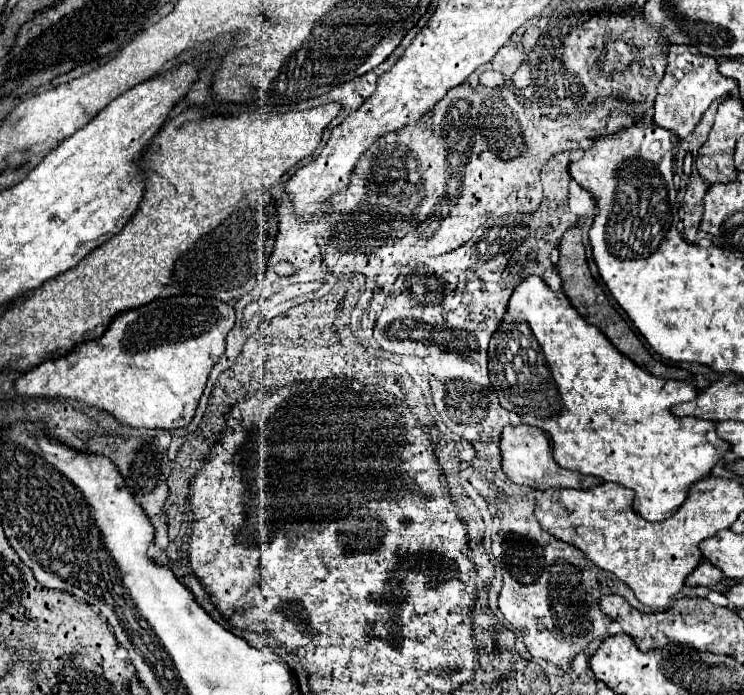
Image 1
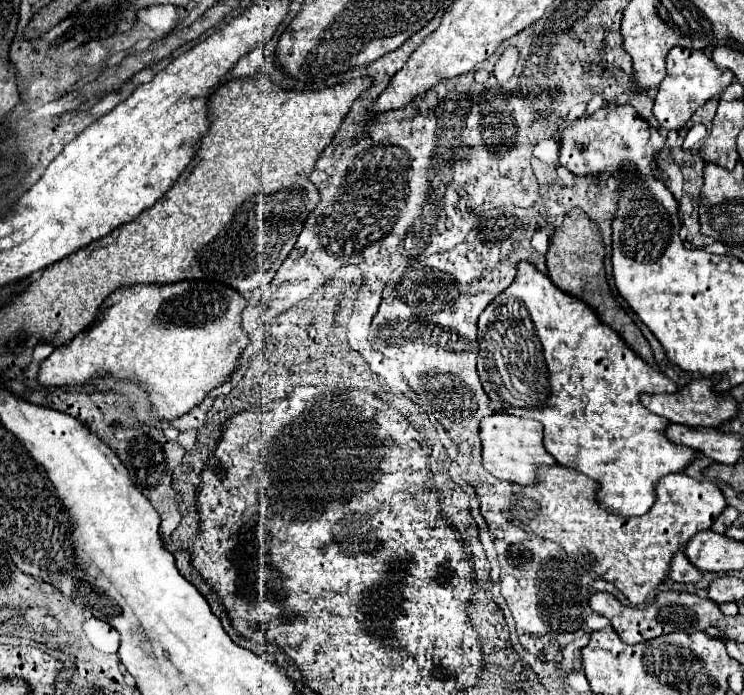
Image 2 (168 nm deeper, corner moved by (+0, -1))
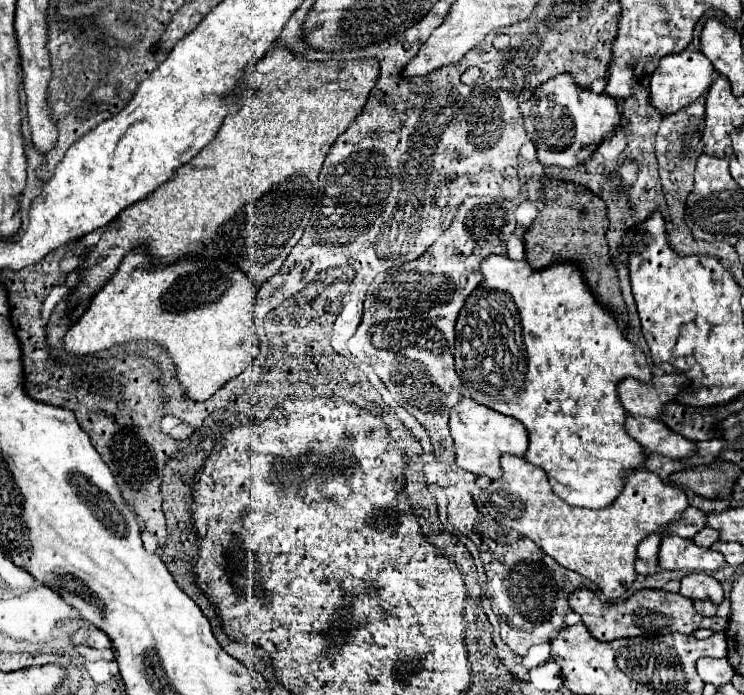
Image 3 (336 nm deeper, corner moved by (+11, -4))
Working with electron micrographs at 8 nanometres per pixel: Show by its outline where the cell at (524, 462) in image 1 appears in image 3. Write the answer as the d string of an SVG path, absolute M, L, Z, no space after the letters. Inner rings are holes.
M462 398L452 408L450 434L456 442L456 464L476 476L488 476L492 480L498 480L500 476L502 454L514 454L524 458L524 452L528 448L528 432L516 418L508 418L490 408L484 408L470 398Z

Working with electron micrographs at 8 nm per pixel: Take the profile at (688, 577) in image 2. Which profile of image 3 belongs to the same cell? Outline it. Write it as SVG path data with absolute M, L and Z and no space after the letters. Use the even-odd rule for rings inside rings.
M648 536L646 540L640 542L638 556L636 556L636 572L638 574L650 576L650 574L662 572L658 566L658 550L660 550L660 536Z

